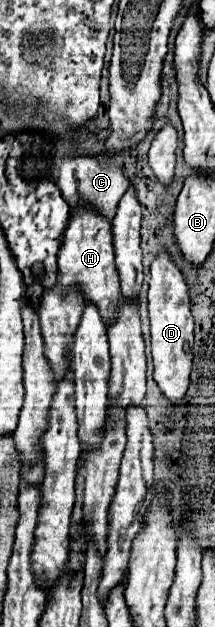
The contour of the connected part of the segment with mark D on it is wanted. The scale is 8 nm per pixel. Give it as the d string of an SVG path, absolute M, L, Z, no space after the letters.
M161 252L151 264L149 282L149 320L151 320L151 356L153 356L153 378L159 390L171 400L181 404L187 388L193 362L193 316L189 310L187 284L181 270L173 264L167 252Z

